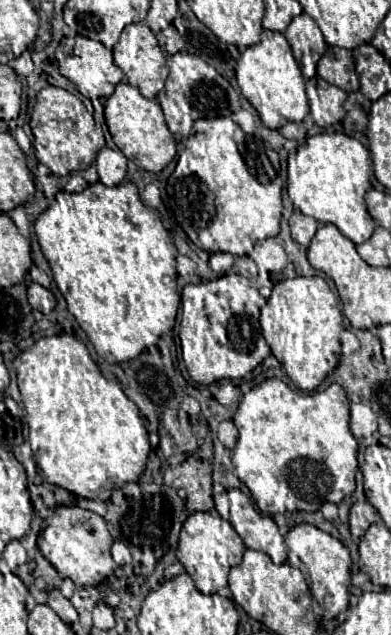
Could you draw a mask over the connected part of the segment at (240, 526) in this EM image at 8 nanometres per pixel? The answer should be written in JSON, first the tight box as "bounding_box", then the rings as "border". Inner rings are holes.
{"bounding_box":[214,489,287,564],"border":[[[232,489],[223,494],[214,495],[215,509],[220,516],[230,522],[231,526],[235,528],[235,532],[239,534],[239,538],[243,540],[245,548],[251,550],[259,550],[271,556],[271,560],[275,564],[285,564],[287,562],[287,546],[285,546],[285,538],[279,534],[277,524],[273,522],[271,516],[263,516],[261,512],[255,510],[255,506],[251,504],[249,496],[245,496],[240,489]]]}

